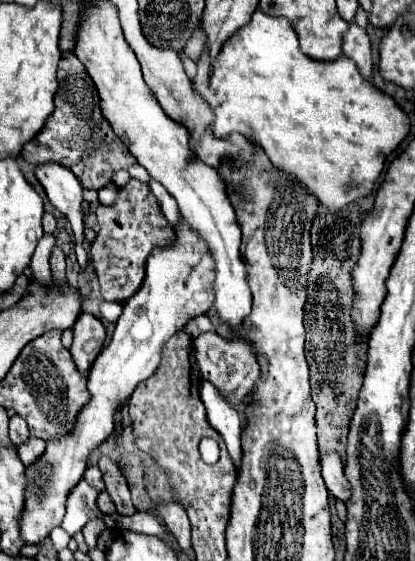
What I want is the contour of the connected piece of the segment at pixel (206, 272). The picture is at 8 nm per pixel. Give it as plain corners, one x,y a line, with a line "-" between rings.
179,218
173,230
175,242
167,248
155,248
147,258
145,280
139,288
139,294
131,296
123,304
123,312
115,324
113,338
99,354
89,372
87,388
91,400
79,412
75,430
59,440
49,440
45,454
27,468
25,514
19,522
21,538
27,544
39,544
55,526
61,524
67,494
83,478
85,458
113,434
113,416
117,406
131,396
141,380
149,378
157,370
165,342
173,334
177,334
191,318
205,314
215,300
215,262
211,258
211,252
207,250
207,242
185,222
185,218

